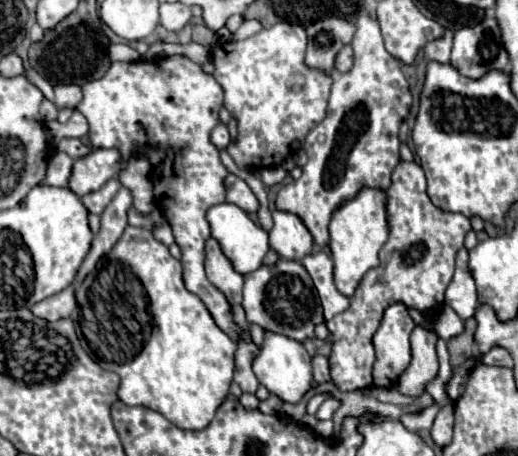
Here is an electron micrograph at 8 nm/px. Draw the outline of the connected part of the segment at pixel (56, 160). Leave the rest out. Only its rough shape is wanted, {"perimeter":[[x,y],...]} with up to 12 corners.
{"perimeter":[[55,151],[39,185],[67,187],[73,159]]}

